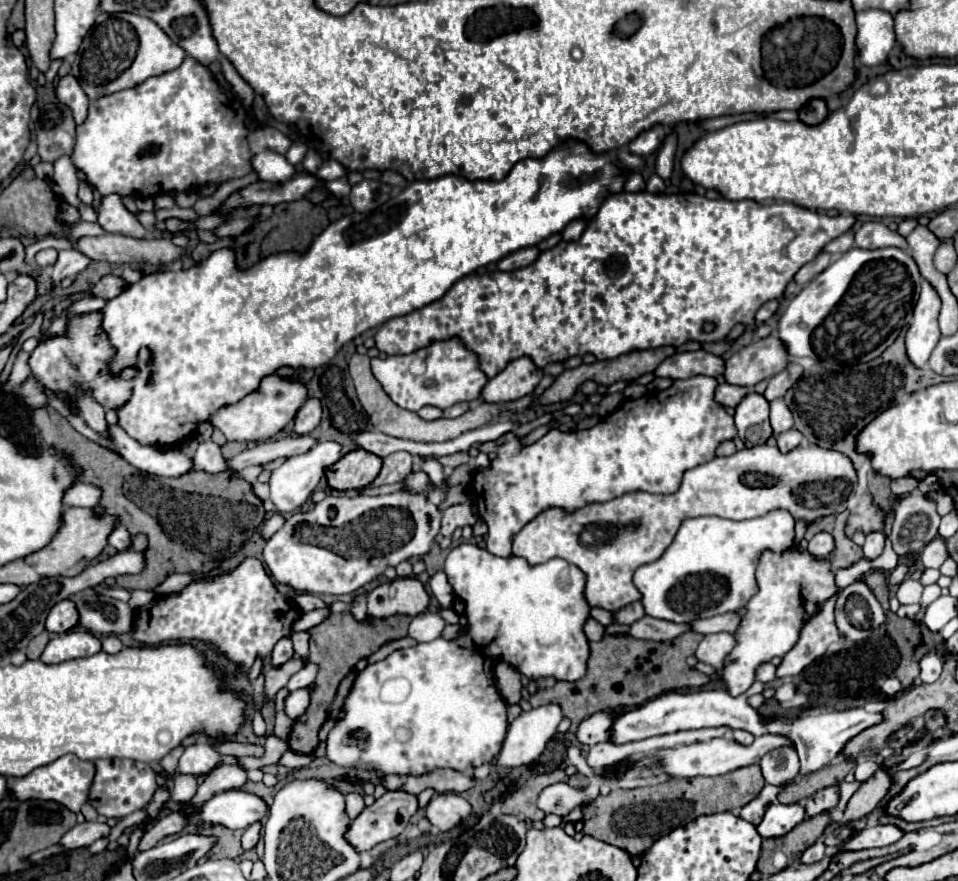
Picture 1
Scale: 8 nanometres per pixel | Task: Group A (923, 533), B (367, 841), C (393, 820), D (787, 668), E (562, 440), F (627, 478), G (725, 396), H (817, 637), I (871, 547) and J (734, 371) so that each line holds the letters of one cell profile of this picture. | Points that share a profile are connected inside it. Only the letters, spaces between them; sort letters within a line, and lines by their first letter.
A
B C
D H
E F
G
I
J

